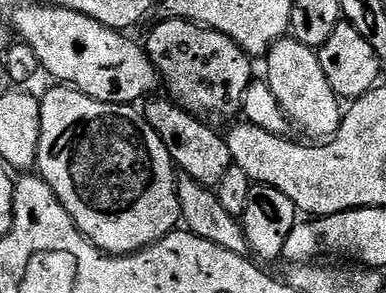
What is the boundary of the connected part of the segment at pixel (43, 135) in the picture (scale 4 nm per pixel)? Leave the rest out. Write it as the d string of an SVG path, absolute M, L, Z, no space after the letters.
M54 86L46 93L41 93L40 99L40 146L38 147L37 171L42 179L52 186L56 198L68 210L72 222L81 230L101 252L111 256L128 256L131 252L138 252L141 248L147 248L157 240L163 240L168 233L179 227L182 215L180 214L180 202L178 201L178 181L176 179L176 165L164 142L160 142L160 134L148 126L145 115L135 105L113 104L112 102L100 102L96 98L88 98L88 94L79 92L77 88L69 86Z

